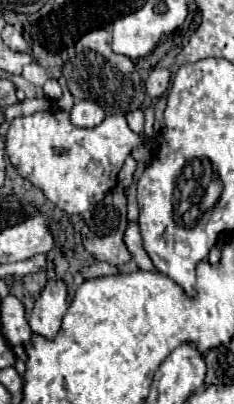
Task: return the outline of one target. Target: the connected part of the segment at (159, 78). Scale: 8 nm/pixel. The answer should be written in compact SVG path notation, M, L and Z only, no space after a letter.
M155 67L151 73L149 73L149 79L145 81L145 89L147 89L147 95L157 99L161 97L167 87L169 87L169 79L171 79L171 73L163 67Z

